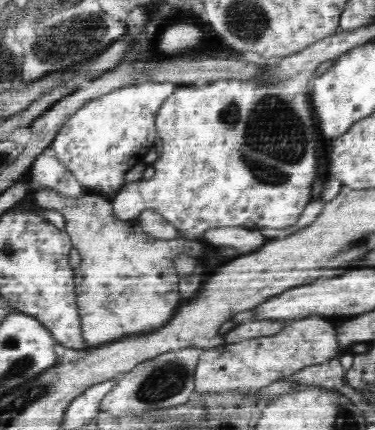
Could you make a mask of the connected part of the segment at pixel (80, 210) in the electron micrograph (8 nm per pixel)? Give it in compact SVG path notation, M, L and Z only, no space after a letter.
M31 170L27 175L30 196L41 207L55 209L64 216L64 232L82 255L80 267L73 271L73 281L80 309L79 329L87 345L102 347L122 339L122 335L142 335L142 331L156 331L162 323L168 323L180 303L174 257L188 245L184 238L162 241L146 235L136 219L122 221L114 217L112 202L106 197L87 192L72 199L49 187L33 189Z

